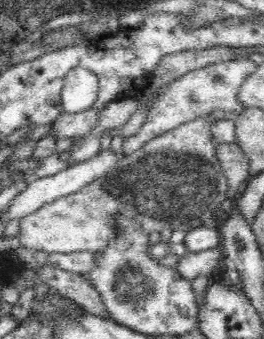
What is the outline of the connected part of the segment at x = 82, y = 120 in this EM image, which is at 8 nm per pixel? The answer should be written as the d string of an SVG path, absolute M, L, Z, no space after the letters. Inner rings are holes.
M89 109L81 113L63 113L53 123L51 136L57 141L61 139L79 140L87 136L97 124L99 124L98 113L103 109Z

